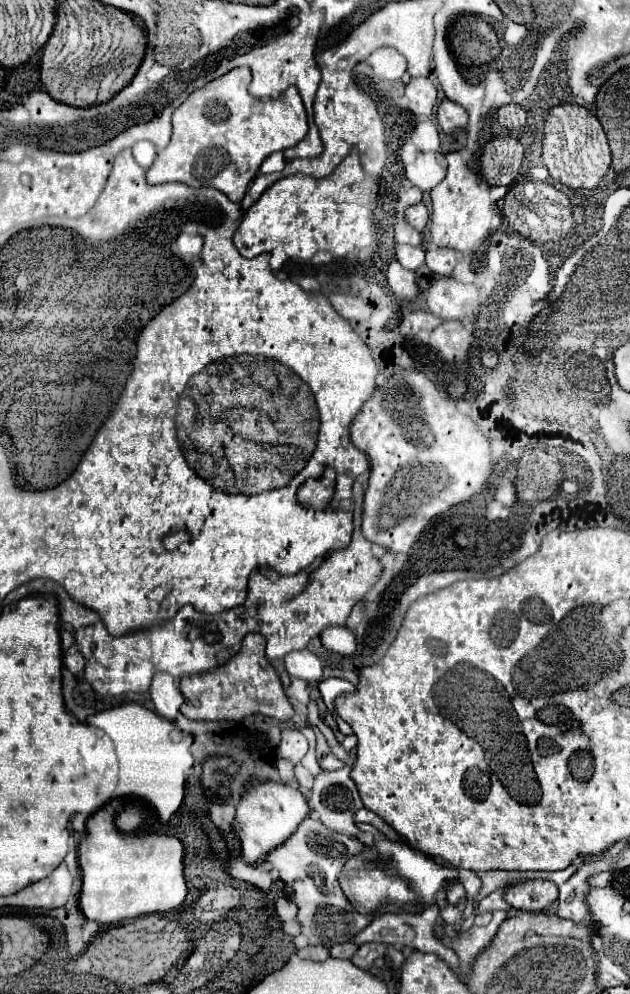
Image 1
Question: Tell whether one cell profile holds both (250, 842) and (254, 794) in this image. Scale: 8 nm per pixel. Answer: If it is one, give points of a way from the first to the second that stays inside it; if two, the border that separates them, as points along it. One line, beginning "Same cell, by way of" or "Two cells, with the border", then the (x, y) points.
Same cell, by way of (250, 819)

